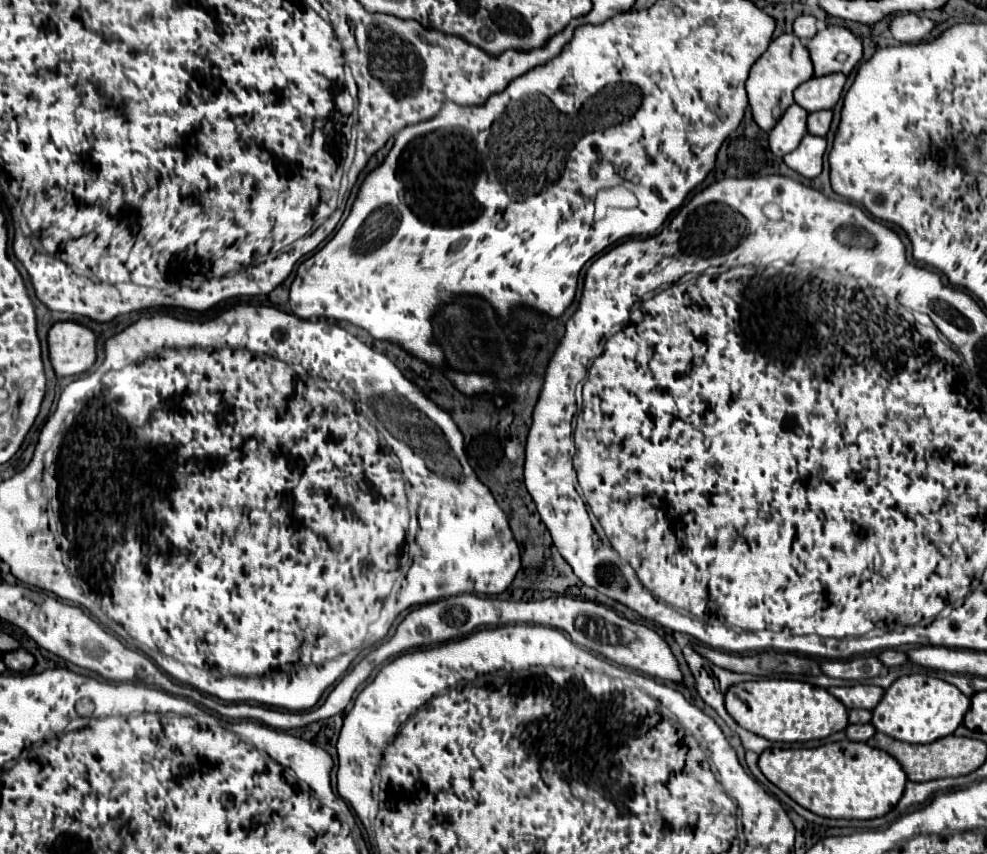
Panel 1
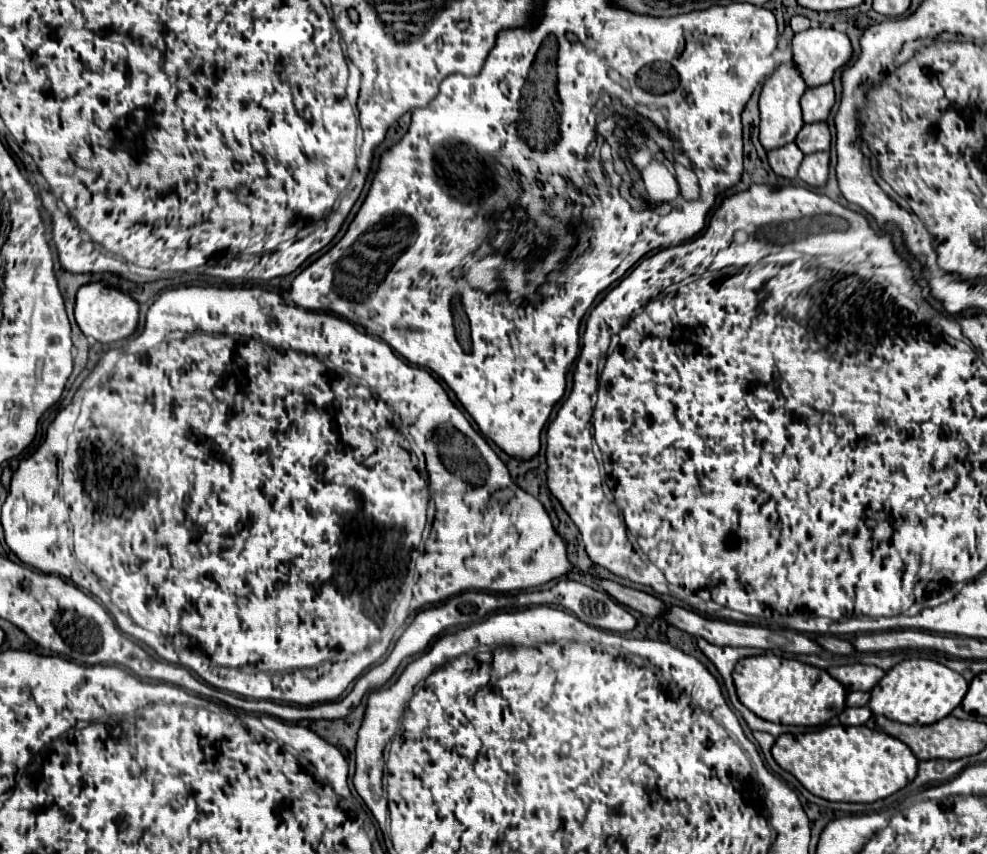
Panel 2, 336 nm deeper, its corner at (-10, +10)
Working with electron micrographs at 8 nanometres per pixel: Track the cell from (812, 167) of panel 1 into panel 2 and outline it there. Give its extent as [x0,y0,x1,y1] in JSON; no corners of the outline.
[799,153,829,187]

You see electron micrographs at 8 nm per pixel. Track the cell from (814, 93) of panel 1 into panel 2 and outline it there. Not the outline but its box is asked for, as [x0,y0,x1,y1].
[801,83,835,123]

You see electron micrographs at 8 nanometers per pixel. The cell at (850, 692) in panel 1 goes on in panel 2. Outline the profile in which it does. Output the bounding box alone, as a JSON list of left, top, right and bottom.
[827,665,885,691]

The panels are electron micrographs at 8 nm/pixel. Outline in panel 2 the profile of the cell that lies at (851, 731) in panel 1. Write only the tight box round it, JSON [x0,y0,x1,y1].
[839,707,871,725]

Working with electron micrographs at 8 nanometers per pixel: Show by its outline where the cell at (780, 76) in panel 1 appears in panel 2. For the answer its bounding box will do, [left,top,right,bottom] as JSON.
[759,61,805,151]

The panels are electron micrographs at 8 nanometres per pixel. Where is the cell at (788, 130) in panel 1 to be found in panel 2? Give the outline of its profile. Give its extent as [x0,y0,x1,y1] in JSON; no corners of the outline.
[767,143,803,179]

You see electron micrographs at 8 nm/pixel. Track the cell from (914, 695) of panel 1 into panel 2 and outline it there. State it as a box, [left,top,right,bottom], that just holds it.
[869,659,969,725]

